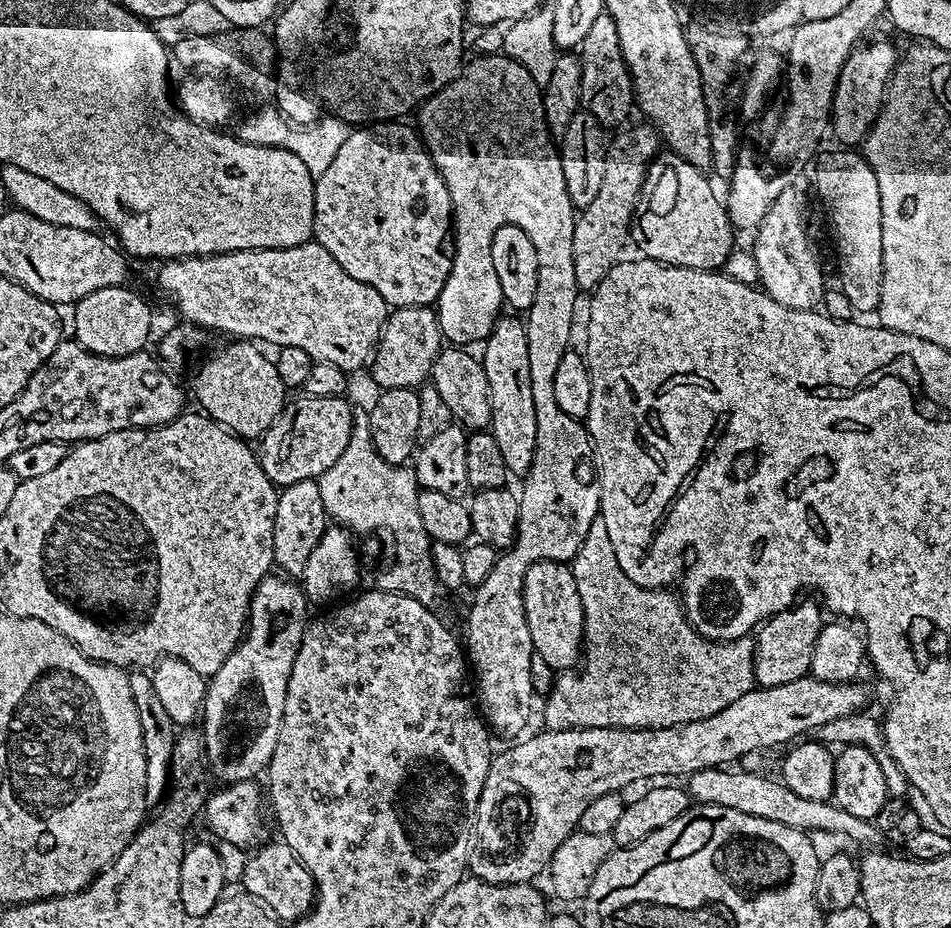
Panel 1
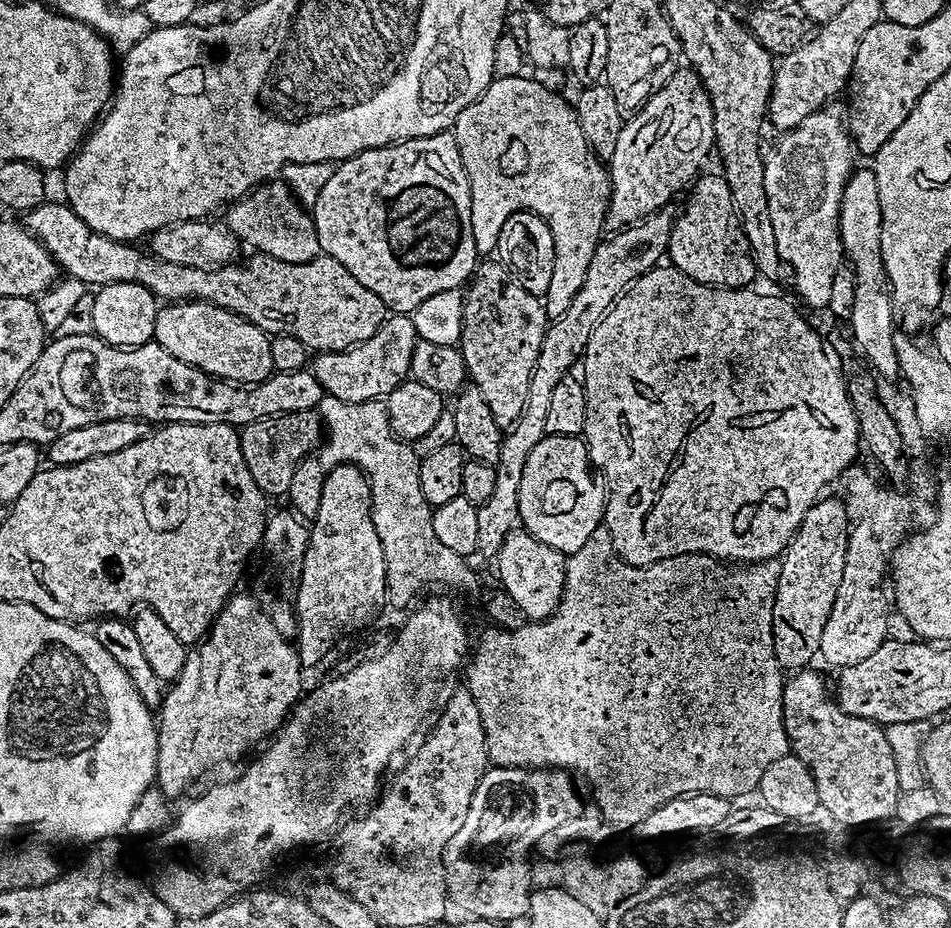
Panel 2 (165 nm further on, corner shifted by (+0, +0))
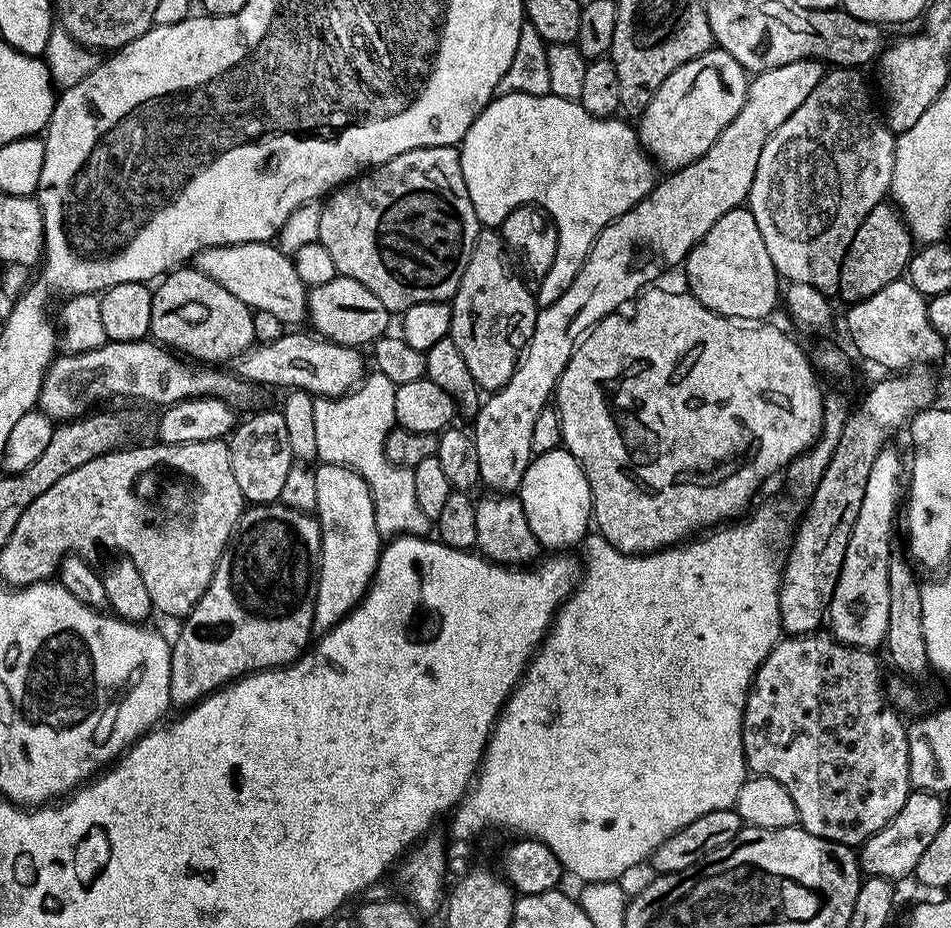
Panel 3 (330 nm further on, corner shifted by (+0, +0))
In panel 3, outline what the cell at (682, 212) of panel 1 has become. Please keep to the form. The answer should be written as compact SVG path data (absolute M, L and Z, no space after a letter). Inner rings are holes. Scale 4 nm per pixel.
M747 206L722 214L722 218L718 218L718 222L714 222L714 226L710 226L710 230L706 230L703 238L689 250L682 271L688 275L686 288L690 295L720 316L731 316L740 322L760 322L771 317L768 315L775 310L776 304L778 308L782 284L774 262L770 262L770 250L766 250L766 242L762 242L762 230L758 230L758 222L754 222L754 214Z

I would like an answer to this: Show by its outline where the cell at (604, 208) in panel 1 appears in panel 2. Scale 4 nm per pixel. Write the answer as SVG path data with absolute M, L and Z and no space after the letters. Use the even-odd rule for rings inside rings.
M691 68L673 71L657 92L648 97L648 101L635 114L629 115L620 125L620 133L614 142L614 154L607 157L608 179L611 192L608 195L606 224L609 229L619 230L630 224L646 219L651 212L659 212L672 196L672 191L680 184L680 175L684 167L703 150L713 143L712 107L708 92Z

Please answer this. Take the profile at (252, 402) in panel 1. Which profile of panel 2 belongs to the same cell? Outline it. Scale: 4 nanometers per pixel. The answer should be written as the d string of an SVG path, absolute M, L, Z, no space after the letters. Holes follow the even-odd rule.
M178 300L157 307L154 342L158 346L162 346L162 350L166 350L166 354L174 354L174 358L202 370L207 376L215 376L218 380L231 380L233 384L260 384L274 371L268 333L263 332L258 326L254 326L254 322L250 322L222 306L208 304L204 300Z

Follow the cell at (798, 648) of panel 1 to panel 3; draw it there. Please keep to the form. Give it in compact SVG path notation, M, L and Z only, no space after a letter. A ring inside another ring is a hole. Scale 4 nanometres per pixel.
M892 374L889 380L880 380L864 396L860 405L851 409L848 421L842 426L842 439L838 441L838 450L822 474L822 482L808 500L804 517L797 523L792 537L792 549L784 561L784 579L780 581L780 626L788 636L806 636L817 631L816 628L826 620L828 604L838 582L842 562L846 558L846 542L850 542L850 530L854 530L854 518L858 518L858 509L862 506L862 497L866 495L866 478L874 466L874 458L889 443L888 440L908 419L915 417L933 403L932 396L924 384L915 384L908 374Z

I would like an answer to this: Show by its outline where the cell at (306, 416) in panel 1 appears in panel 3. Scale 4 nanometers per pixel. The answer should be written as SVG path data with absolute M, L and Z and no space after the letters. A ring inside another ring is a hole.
M280 411L260 412L249 420L241 419L230 437L228 449L234 479L238 481L238 490L242 490L245 501L249 505L277 503L282 485L286 483L286 474L290 474L294 463L286 422Z

